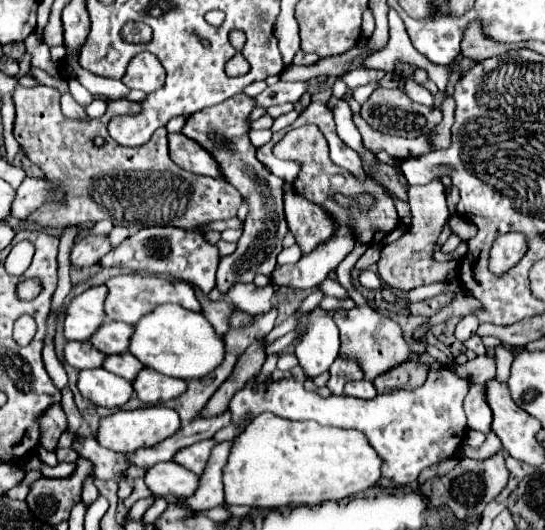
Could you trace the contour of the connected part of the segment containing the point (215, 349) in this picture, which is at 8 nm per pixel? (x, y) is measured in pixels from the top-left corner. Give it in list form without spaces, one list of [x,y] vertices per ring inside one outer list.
[[[165,303],[141,317],[137,321],[135,331],[129,339],[129,351],[149,369],[180,379],[203,377],[211,373],[217,365],[221,365],[225,349],[221,337],[213,331],[209,321],[195,311],[189,311],[181,305]]]

